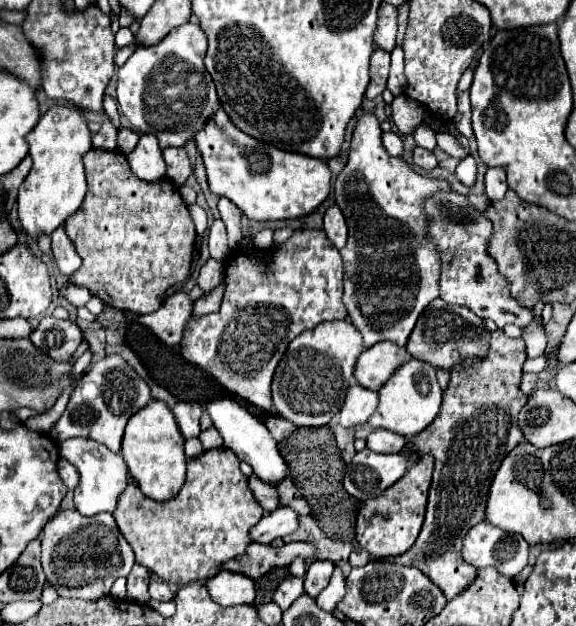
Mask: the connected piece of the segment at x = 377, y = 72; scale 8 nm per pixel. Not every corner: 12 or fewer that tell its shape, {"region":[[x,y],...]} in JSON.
{"region":[[375,49],[371,55],[371,81],[365,91],[375,99],[385,91],[389,53]]}

